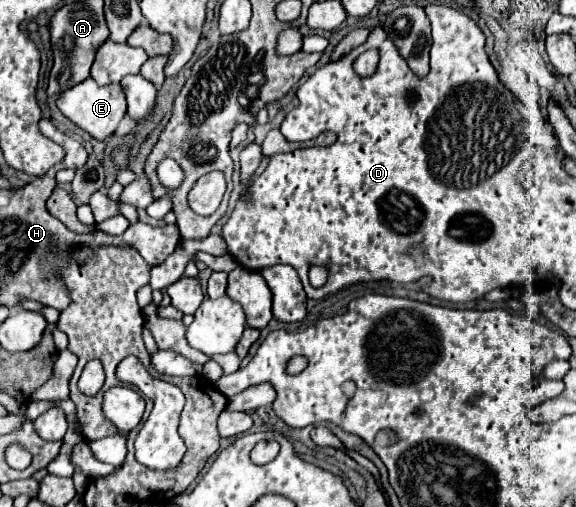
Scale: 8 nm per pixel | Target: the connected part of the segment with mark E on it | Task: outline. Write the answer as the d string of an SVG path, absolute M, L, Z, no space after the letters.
M92 78L76 84L74 88L66 90L64 94L60 94L58 98L58 108L60 112L70 118L74 124L78 124L82 130L86 130L88 134L92 134L96 140L106 140L108 136L114 134L118 122L124 118L126 114L126 98L122 92L120 84L108 84L108 86L98 86Z

